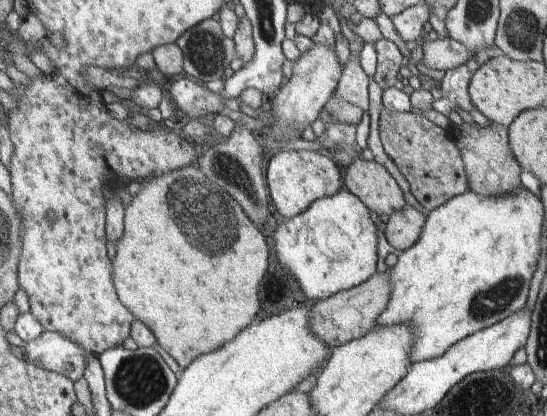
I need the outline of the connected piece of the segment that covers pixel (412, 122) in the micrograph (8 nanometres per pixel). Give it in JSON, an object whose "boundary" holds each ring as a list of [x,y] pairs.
{"boundary":[[[382,105],[381,139],[386,153],[410,183],[411,191],[428,213],[458,195],[469,193],[471,181],[463,152],[450,131],[415,112],[394,111]]]}

